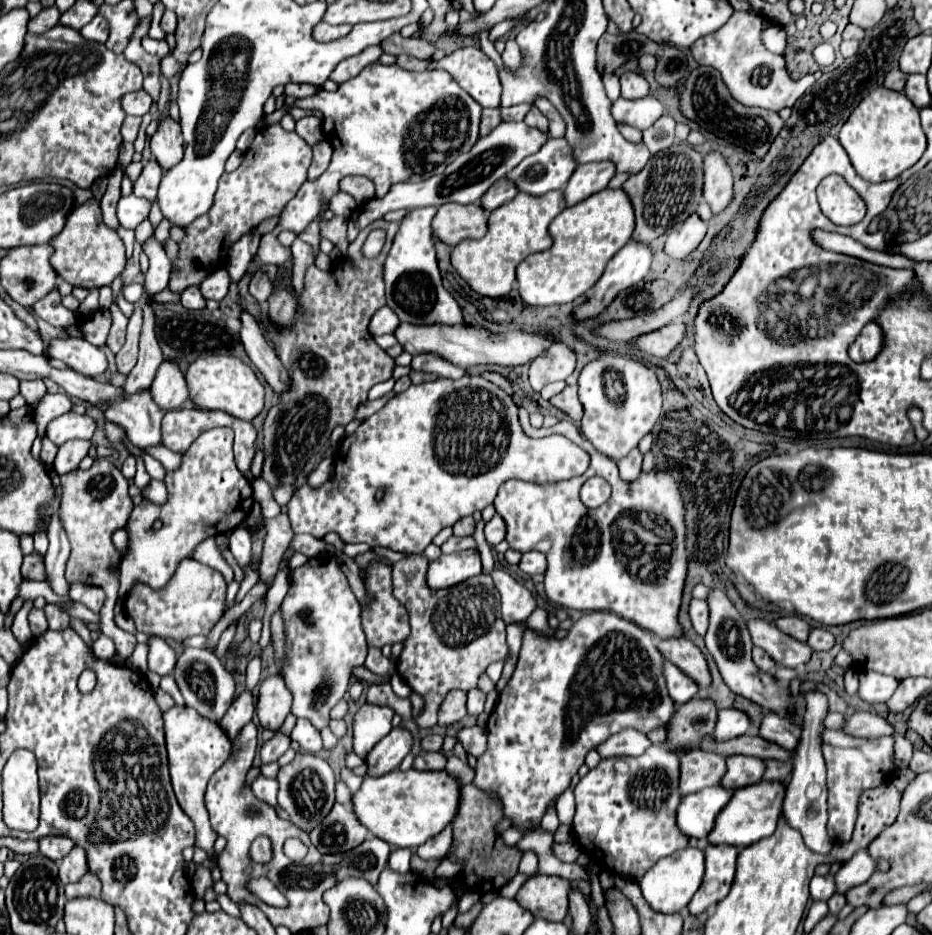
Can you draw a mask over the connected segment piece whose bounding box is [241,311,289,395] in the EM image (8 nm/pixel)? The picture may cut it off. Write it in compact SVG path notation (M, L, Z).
M247 311L241 313L241 343L253 365L263 373L263 377L275 389L275 393L281 395L289 383L289 375L283 369L273 347L269 345L259 321Z

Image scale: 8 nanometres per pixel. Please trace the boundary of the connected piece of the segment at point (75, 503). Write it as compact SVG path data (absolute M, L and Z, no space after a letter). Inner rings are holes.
M97 457L89 469L75 469L61 475L61 507L59 507L59 521L67 531L71 541L71 557L68 558L65 568L65 577L69 583L85 583L101 587L106 593L106 600L99 613L99 627L101 633L111 637L117 645L117 655L127 659L135 647L135 635L127 633L117 627L114 619L114 607L118 597L119 581L115 575L107 571L111 563L117 563L121 557L111 543L111 535L115 529L123 527L133 511L133 501L127 493L129 483L121 475L121 471L107 459Z

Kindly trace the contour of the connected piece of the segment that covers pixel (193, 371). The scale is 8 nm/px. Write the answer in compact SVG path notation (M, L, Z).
M209 355L203 359L195 359L185 369L185 381L187 381L189 397L199 409L227 411L229 415L235 415L237 419L243 421L251 421L263 409L265 389L255 377L255 373L251 371L251 367L237 357Z

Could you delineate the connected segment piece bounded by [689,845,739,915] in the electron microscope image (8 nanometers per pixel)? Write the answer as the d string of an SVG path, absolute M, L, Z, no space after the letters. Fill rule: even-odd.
M733 845L705 847L705 879L689 903L689 911L693 915L707 911L729 893L735 875L737 853L739 849Z

